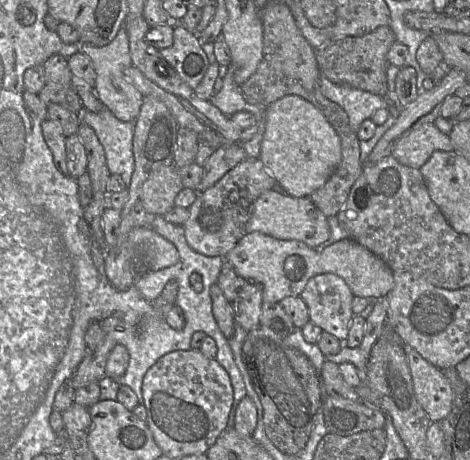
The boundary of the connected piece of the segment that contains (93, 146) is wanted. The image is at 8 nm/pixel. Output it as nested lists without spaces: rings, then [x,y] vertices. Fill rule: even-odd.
[[[81,122],[77,136],[82,142],[87,154],[87,173],[94,193],[107,195],[107,182],[111,173],[109,172],[104,149],[95,131],[86,123]]]

